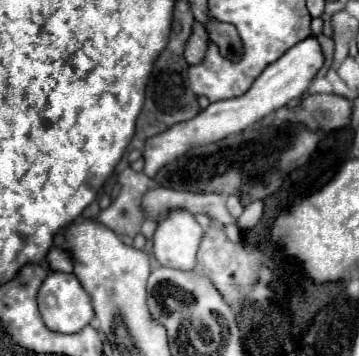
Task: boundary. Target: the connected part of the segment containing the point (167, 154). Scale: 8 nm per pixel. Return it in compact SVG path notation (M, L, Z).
M316 36L304 38L302 42L298 42L296 46L292 46L284 56L280 56L276 62L272 62L254 80L252 88L244 96L222 100L222 102L214 102L204 112L200 112L198 116L194 116L192 120L176 124L176 126L172 126L166 132L148 138L146 150L144 150L144 160L146 160L144 174L150 176L150 178L156 176L156 172L160 168L164 168L168 162L174 162L176 158L184 156L190 144L216 142L216 140L220 140L220 138L224 138L228 134L238 134L238 132L246 130L248 126L260 122L262 118L266 118L274 110L286 106L288 102L302 98L302 94L308 90L312 78L322 68L322 64L324 64L324 54L322 54L322 46L320 46L318 38Z

